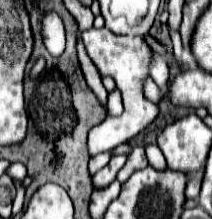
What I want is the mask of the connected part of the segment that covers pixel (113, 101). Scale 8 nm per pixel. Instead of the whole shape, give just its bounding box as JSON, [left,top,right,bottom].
[106,89,122,115]

